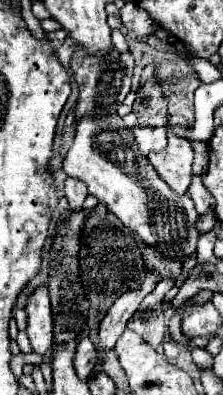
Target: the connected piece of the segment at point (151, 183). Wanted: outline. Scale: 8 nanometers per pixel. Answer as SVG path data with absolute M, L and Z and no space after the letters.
M120 115L82 117L76 121L74 139L64 155L62 169L66 175L82 179L88 185L90 195L98 197L100 203L106 203L128 229L164 257L184 263L186 257L196 251L198 231L194 221L198 219L198 213L194 201L188 195L174 193L164 179L160 179L148 157L138 151L134 133L124 125Z

